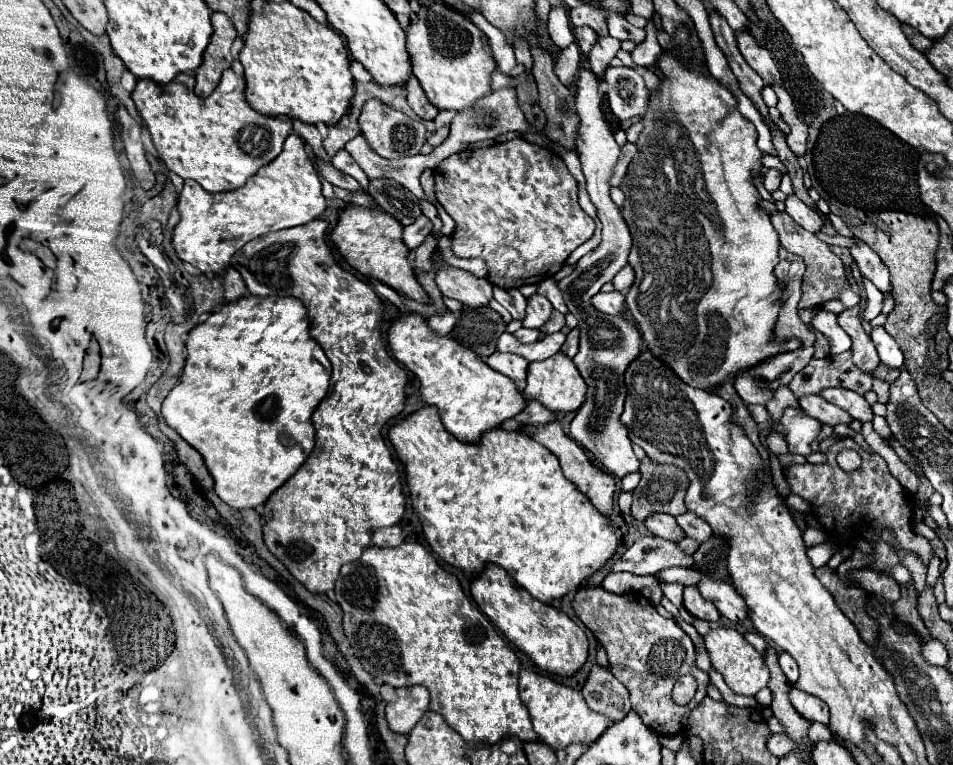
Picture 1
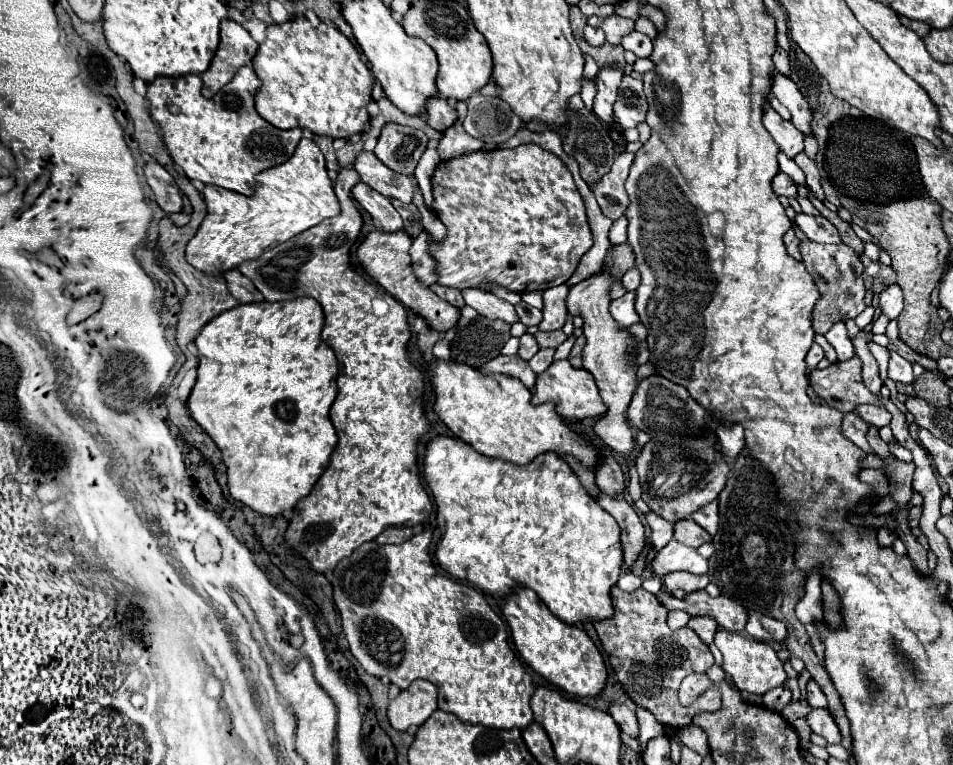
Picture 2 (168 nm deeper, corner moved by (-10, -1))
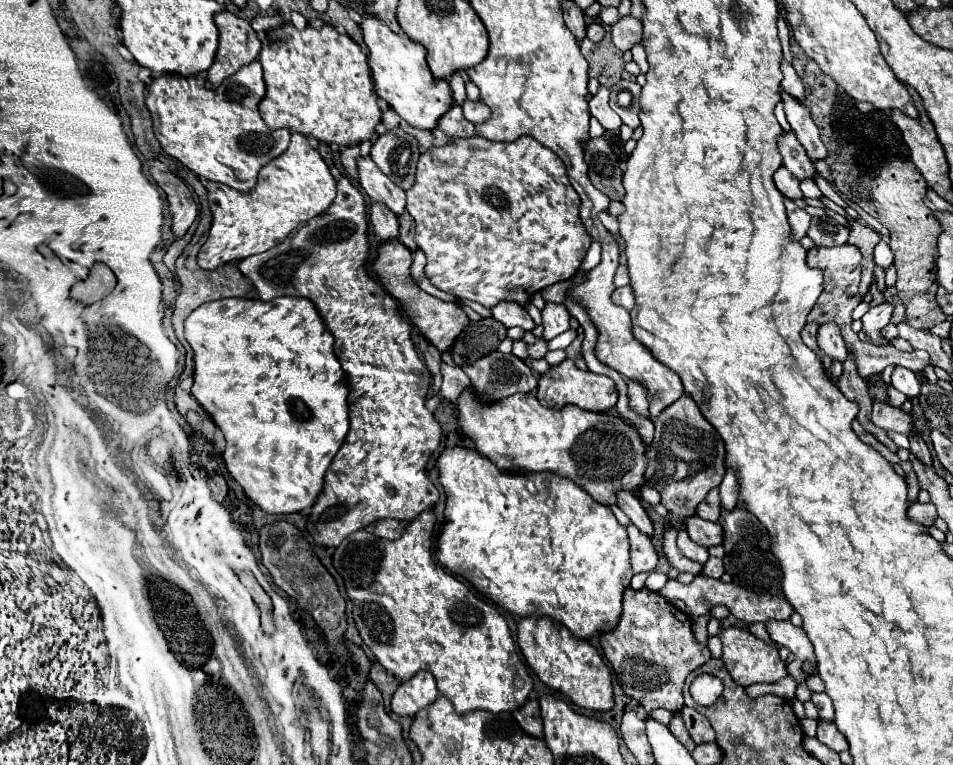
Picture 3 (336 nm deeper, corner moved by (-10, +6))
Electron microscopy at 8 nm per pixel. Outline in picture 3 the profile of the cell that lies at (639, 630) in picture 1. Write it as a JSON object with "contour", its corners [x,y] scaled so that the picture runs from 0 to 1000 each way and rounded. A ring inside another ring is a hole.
{"contour":[[[681,769],[656,771],[650,813],[641,824],[631,826],[631,844],[637,863],[643,868],[654,905],[668,915],[679,933],[689,925],[712,931],[717,925],[715,899],[719,884],[746,860],[742,844],[729,837],[725,808]]]}

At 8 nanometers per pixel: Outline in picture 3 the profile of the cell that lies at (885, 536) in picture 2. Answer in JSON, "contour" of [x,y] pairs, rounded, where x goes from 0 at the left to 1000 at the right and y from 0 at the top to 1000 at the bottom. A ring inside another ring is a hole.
{"contour":[[[962,656],[962,659],[956,661],[956,667],[954,667],[954,677],[960,680],[960,682],[966,682],[966,685],[971,685],[971,688],[977,688],[977,682],[979,682],[981,675],[983,675],[981,664],[973,658]]]}

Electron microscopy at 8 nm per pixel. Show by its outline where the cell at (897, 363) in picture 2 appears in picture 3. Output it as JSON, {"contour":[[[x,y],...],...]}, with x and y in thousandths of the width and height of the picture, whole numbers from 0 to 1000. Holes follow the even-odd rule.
{"contour":[[[939,478],[937,481],[937,489],[935,489],[935,502],[945,510],[950,518],[964,518],[964,497],[962,497],[962,489],[954,481],[948,481],[948,478]]]}

